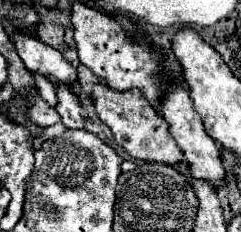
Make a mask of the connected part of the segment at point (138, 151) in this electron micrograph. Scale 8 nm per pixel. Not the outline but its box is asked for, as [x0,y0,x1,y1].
[90,83,184,165]

